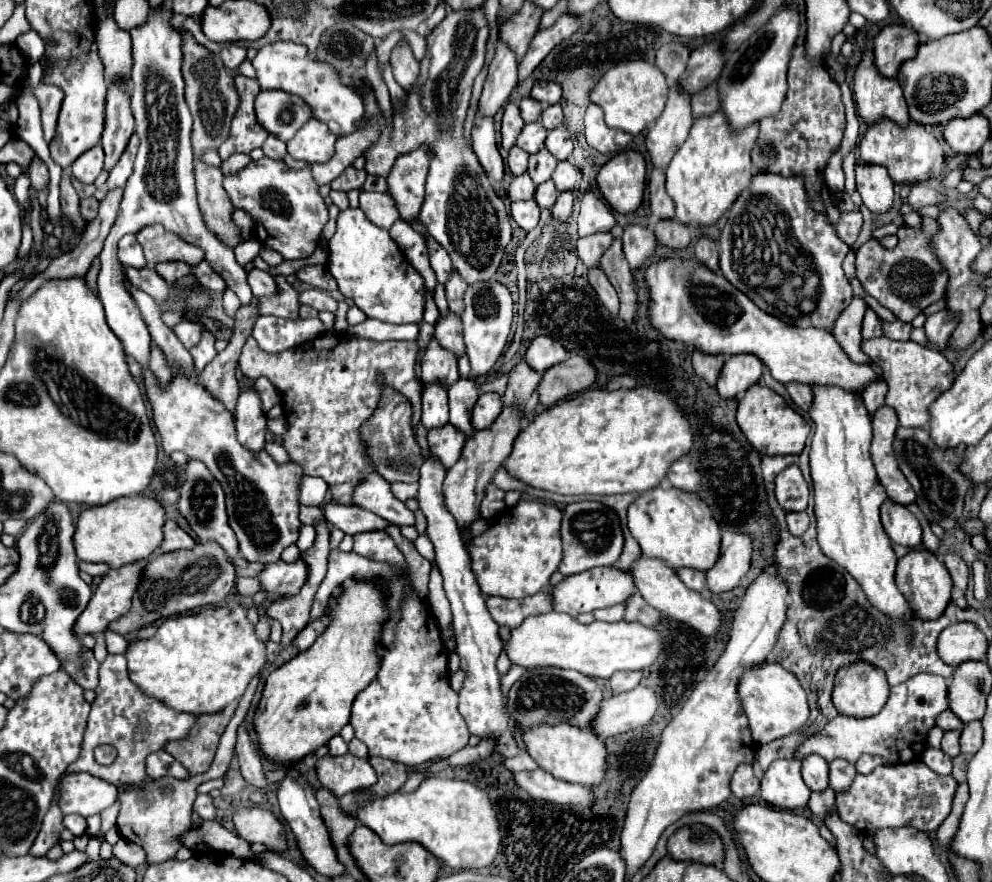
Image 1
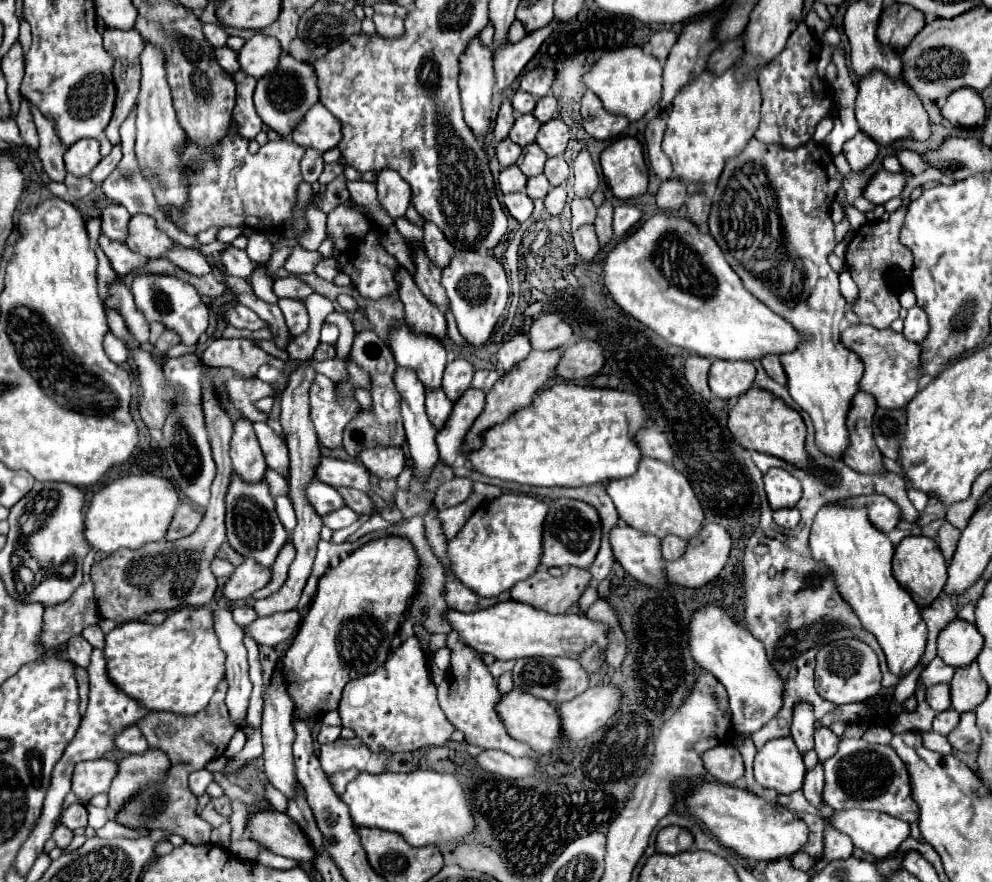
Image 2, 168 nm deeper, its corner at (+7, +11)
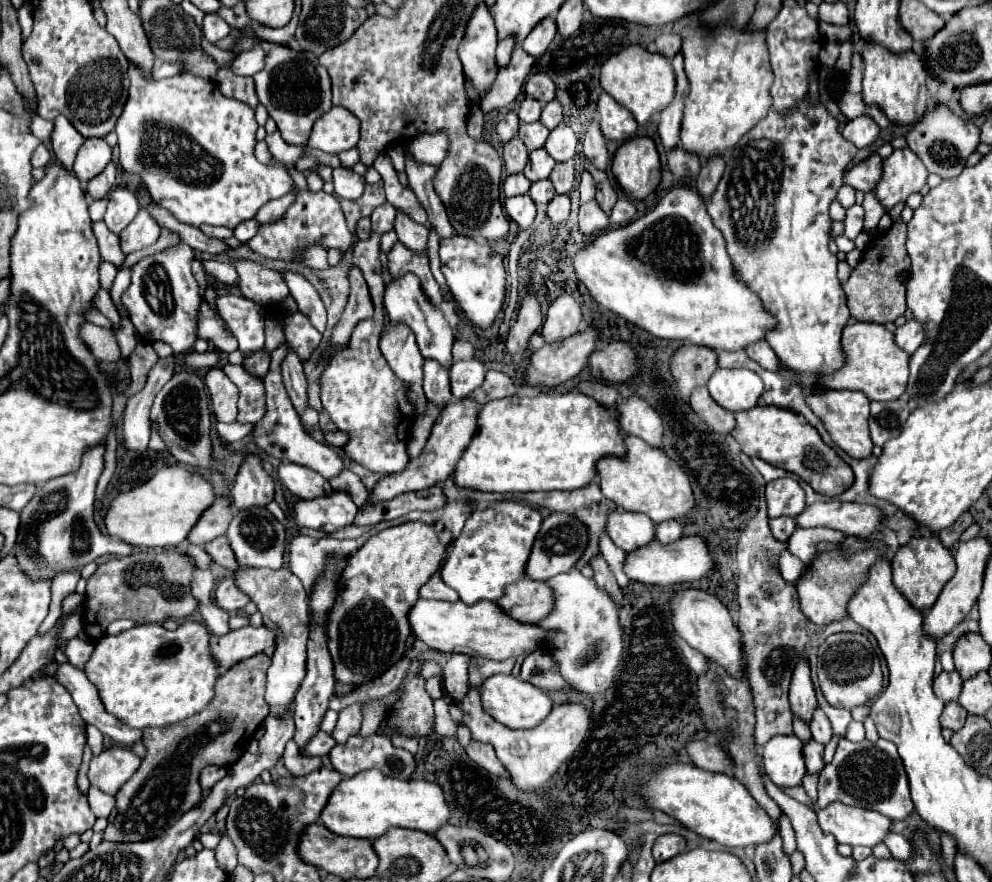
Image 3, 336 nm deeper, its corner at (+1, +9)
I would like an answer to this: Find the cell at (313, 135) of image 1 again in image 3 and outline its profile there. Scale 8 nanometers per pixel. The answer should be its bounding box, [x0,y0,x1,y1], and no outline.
[307,106,359,154]

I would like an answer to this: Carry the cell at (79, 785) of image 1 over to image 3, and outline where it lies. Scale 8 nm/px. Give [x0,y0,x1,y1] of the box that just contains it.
[89,748,141,794]

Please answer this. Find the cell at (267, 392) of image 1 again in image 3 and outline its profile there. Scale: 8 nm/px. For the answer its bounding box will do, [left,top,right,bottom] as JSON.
[205,368,237,422]

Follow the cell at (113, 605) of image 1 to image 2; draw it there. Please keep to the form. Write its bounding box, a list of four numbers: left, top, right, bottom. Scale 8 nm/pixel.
[39,582,97,652]

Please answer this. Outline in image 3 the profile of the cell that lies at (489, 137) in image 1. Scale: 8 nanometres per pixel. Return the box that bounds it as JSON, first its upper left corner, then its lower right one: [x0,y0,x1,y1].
[459,6,497,96]

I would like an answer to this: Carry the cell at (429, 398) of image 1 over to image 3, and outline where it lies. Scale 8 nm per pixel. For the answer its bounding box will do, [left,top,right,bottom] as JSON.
[385,274,455,368]

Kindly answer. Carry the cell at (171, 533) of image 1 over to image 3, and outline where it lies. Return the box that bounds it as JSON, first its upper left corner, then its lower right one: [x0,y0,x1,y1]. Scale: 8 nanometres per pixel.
[187,496,233,546]

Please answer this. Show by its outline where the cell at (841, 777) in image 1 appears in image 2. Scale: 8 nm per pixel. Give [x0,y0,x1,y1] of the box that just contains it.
[815,728,839,762]

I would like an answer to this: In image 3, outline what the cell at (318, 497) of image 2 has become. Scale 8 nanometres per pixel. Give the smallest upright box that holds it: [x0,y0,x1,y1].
[279,462,333,500]

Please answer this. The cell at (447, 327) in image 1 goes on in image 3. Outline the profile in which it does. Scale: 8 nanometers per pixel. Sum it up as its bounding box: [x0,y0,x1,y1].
[395,212,429,254]

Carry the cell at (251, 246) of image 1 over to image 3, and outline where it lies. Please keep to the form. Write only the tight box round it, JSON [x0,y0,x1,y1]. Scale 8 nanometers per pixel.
[199,224,233,240]

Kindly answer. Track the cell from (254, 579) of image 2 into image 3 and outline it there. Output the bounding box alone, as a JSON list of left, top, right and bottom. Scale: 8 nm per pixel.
[215,578,251,612]

